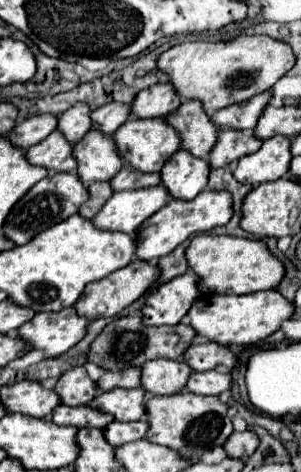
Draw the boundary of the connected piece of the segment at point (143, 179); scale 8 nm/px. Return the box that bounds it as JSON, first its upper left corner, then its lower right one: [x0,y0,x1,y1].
[109,166,161,192]

